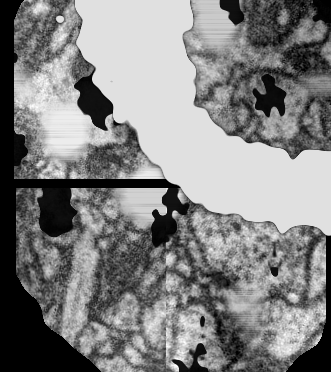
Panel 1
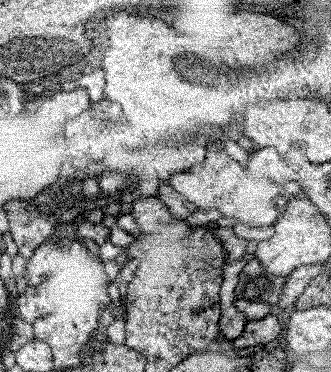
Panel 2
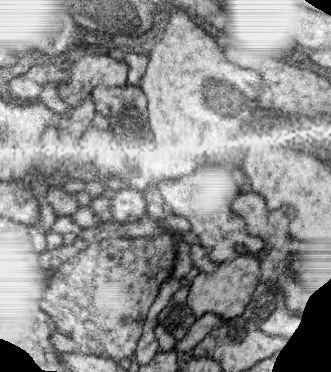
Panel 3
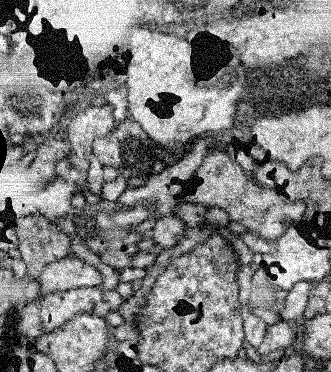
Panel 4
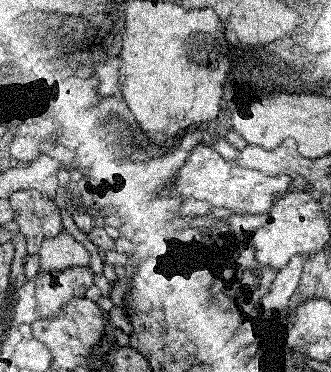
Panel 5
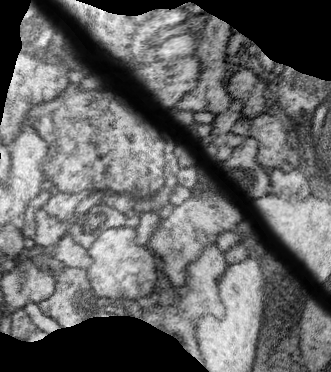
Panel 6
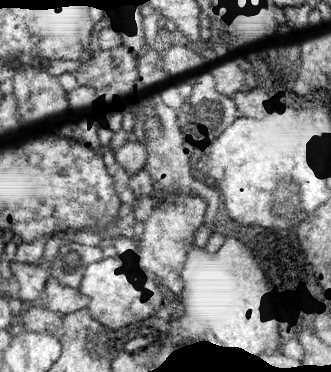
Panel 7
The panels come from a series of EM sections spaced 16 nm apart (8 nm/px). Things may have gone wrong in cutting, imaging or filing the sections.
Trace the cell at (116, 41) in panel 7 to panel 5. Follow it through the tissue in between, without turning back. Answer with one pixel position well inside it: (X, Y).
(1, 212)

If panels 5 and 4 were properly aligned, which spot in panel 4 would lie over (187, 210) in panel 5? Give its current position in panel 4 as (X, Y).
(213, 218)

